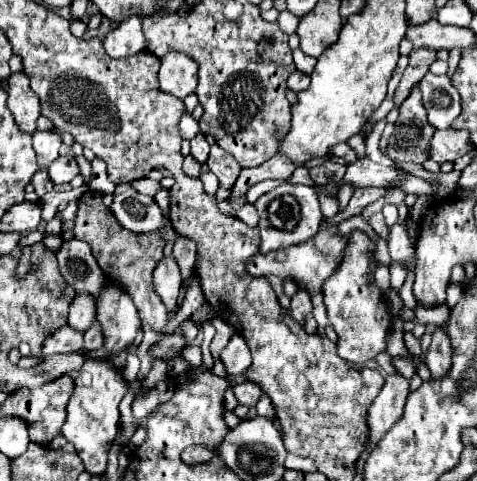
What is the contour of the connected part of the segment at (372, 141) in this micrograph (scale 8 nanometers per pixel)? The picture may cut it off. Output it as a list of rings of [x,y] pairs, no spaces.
[[[382,119],[373,127],[373,130],[367,136],[365,140],[366,155],[369,156],[369,158],[371,158],[371,160],[374,162],[397,168],[397,170],[401,170],[397,164],[395,164],[393,161],[390,161],[390,159],[386,157],[380,150],[380,137],[386,124],[386,119]]]

